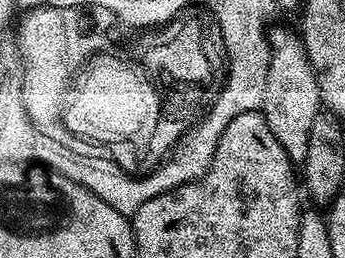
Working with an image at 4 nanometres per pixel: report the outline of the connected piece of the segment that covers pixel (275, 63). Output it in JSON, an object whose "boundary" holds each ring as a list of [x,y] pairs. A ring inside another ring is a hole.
{"boundary":[[[277,27],[268,34],[270,56],[260,112],[267,119],[267,127],[271,127],[271,135],[275,135],[283,151],[287,151],[289,160],[304,163],[311,123],[315,123],[317,114],[323,109],[318,81],[306,55],[305,45],[294,30],[292,32],[285,27]]]}

